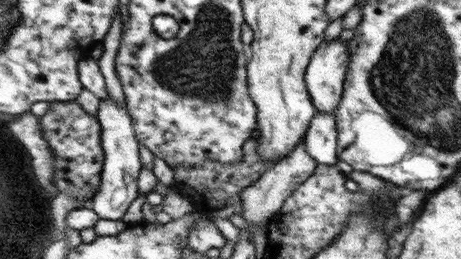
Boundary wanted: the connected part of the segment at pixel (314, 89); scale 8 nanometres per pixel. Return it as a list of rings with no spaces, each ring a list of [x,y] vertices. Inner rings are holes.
[[[333,39],[319,45],[304,76],[312,103],[318,112],[334,114],[342,99],[349,62],[349,41]]]

